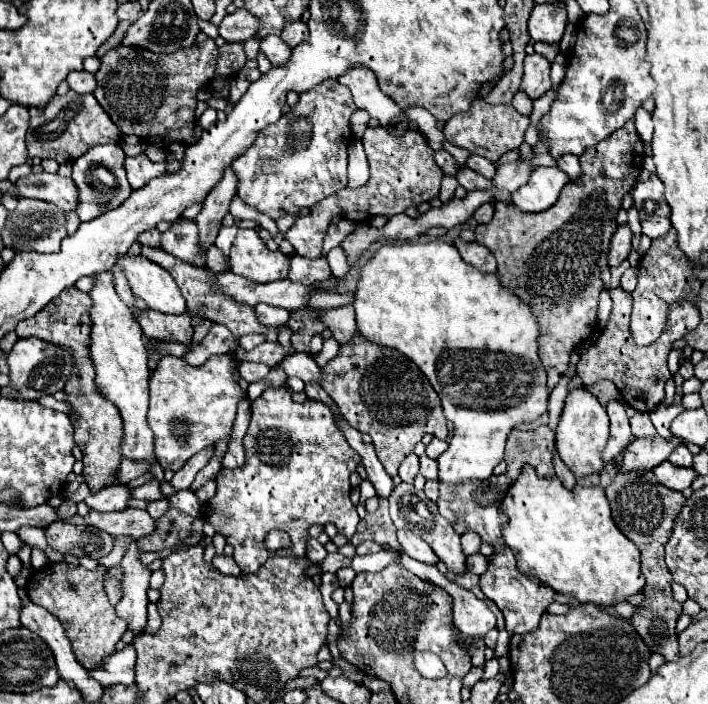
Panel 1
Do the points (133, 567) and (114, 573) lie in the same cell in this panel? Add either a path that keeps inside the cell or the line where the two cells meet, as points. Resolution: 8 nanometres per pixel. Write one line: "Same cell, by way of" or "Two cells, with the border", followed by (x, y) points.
Two cells, with the border (115, 606), (117, 605), (117, 602), (121, 599), (122, 596), (121, 566)

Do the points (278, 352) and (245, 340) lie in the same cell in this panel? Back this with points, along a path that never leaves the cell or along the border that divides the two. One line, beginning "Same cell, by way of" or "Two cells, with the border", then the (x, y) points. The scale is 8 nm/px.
Two cells, with the border (240, 348), (250, 352), (265, 340)

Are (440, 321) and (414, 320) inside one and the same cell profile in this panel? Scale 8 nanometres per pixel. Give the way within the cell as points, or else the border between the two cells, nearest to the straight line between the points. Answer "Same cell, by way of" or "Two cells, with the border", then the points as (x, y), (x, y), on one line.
Same cell, by way of (424, 316)

